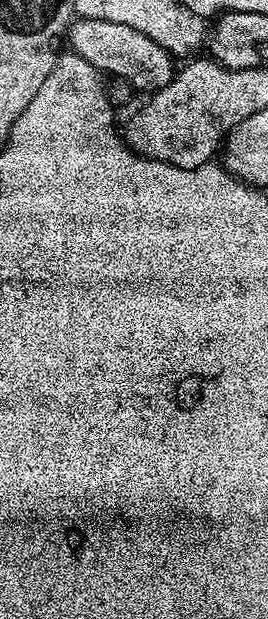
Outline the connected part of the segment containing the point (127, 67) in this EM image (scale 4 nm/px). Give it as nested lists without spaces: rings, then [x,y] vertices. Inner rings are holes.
[[[103,19],[74,20],[69,26],[67,45],[72,52],[78,53],[81,59],[96,69],[98,74],[110,73],[113,77],[122,77],[129,85],[137,89],[156,91],[167,87],[173,81],[175,58],[155,39],[143,35],[143,31],[135,31],[135,27],[127,27],[127,23],[111,23]]]

